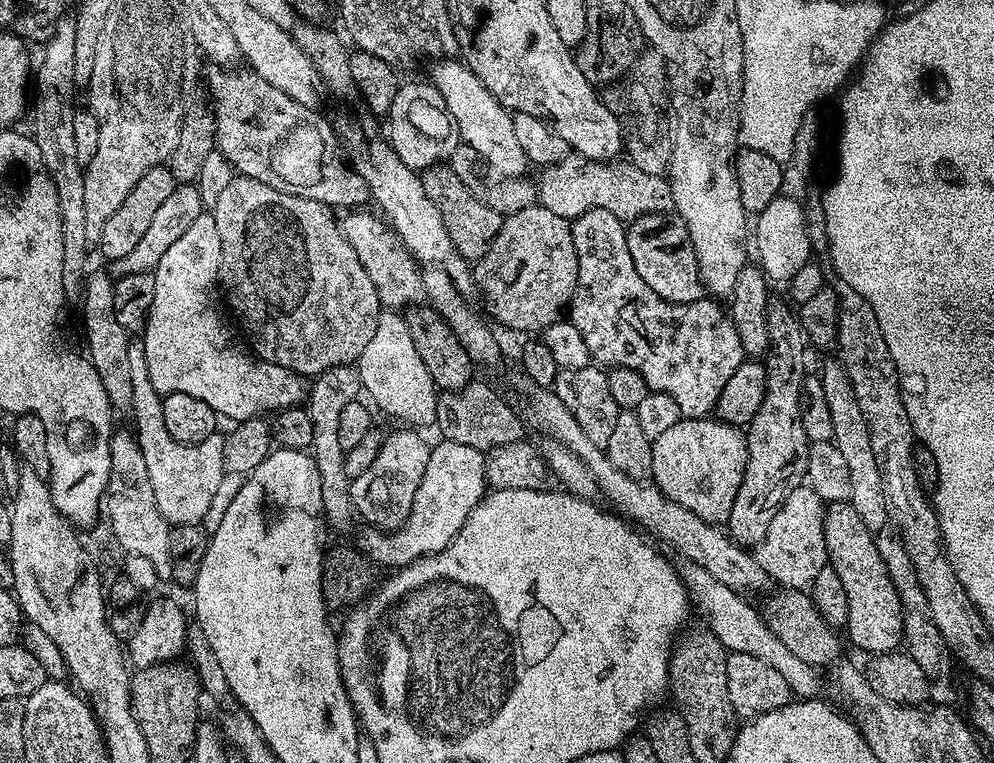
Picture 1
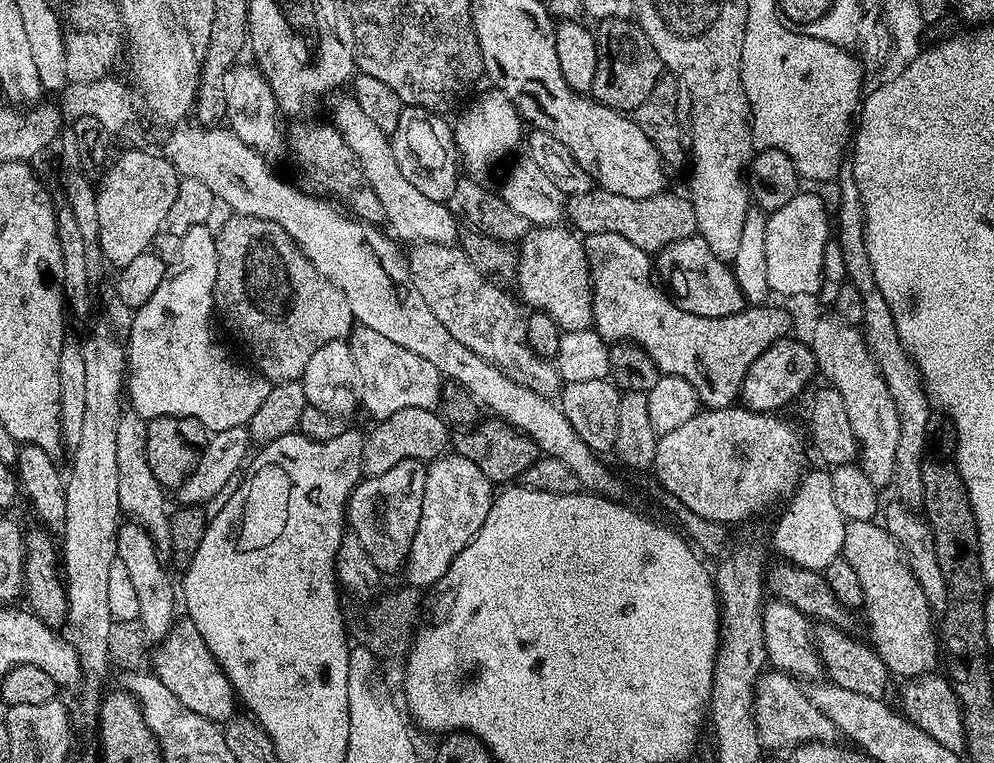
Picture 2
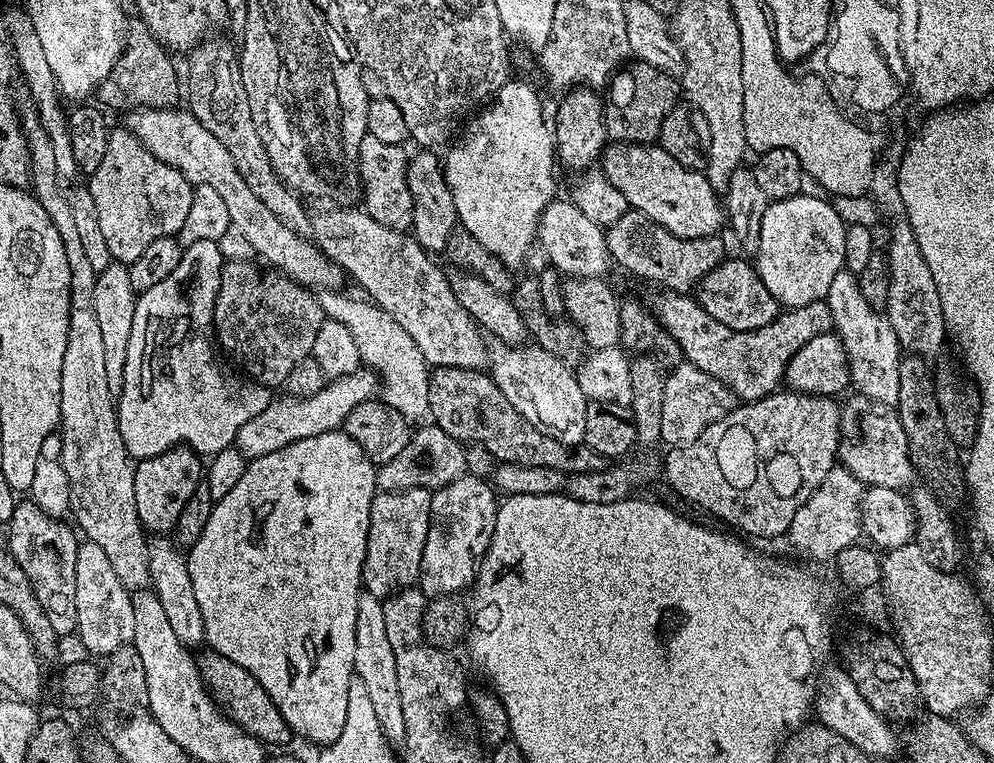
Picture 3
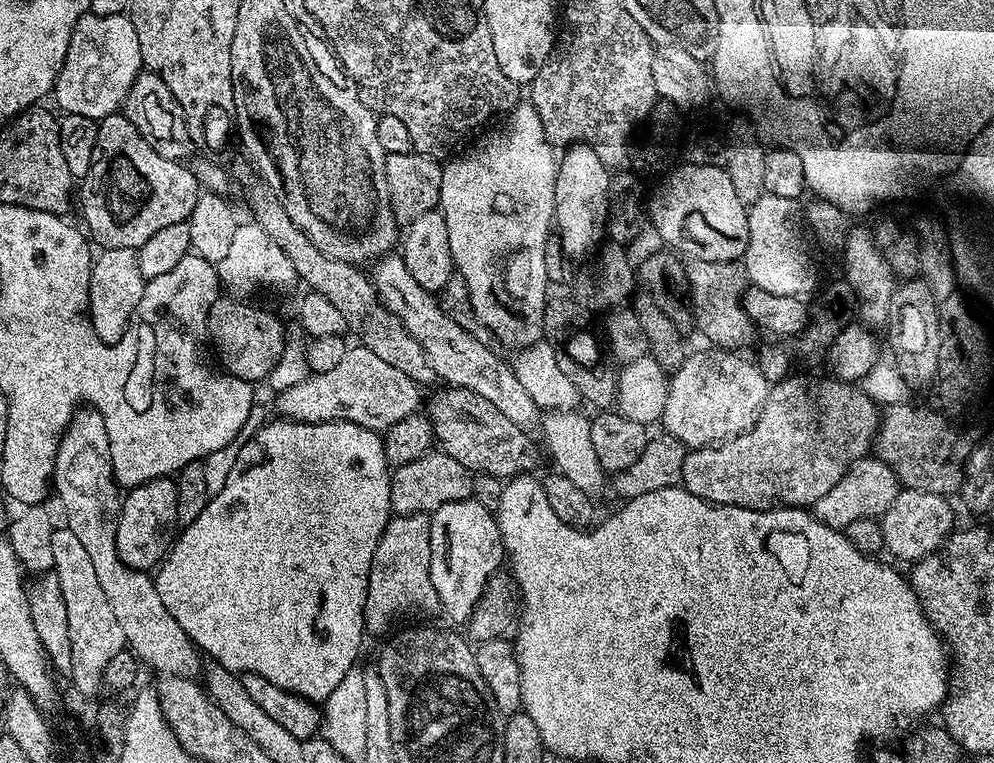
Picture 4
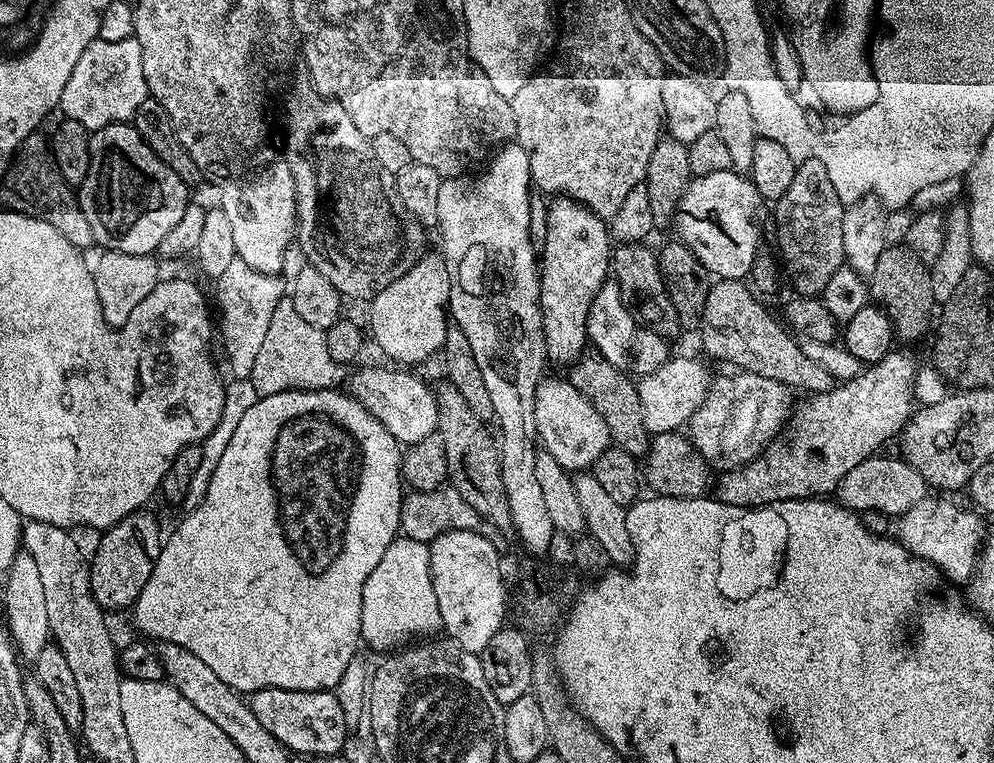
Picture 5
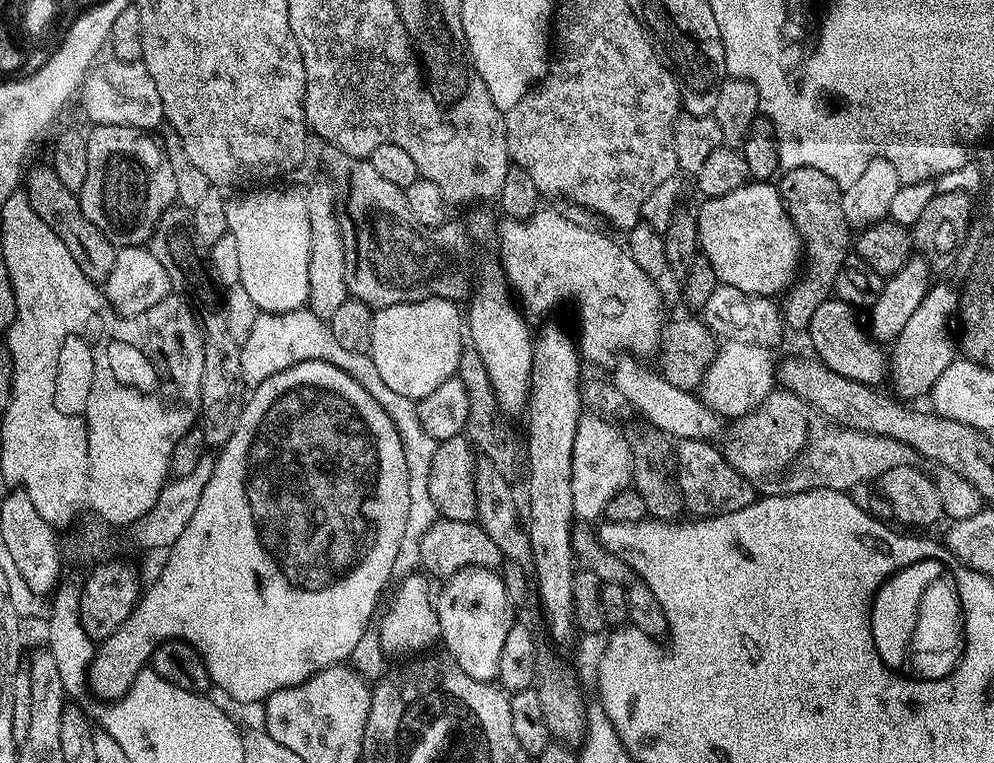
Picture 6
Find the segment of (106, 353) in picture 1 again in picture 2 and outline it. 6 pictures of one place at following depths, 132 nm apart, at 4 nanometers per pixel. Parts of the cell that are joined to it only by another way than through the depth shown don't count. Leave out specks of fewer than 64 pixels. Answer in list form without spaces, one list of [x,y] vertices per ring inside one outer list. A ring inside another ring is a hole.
[[[125,411],[118,418],[118,430],[116,431],[116,445],[118,446],[118,498],[120,509],[125,515],[132,515],[137,523],[140,523],[150,534],[150,538],[156,544],[156,551],[161,554],[171,553],[170,546],[170,508],[164,505],[165,489],[154,478],[154,470],[150,470],[150,462],[146,454],[146,434],[148,433],[148,421],[137,416],[135,412]]]

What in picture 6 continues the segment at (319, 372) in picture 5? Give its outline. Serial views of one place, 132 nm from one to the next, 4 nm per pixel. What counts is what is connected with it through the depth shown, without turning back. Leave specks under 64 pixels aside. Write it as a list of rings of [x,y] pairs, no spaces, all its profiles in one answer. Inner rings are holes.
[[[311,309],[285,313],[259,313],[254,327],[246,340],[241,343],[242,374],[247,389],[257,388],[268,377],[272,377],[290,366],[306,361],[324,361],[345,370],[376,402],[394,422],[398,434],[402,438],[402,448],[406,454],[406,468],[410,482],[410,507],[406,513],[406,531],[402,533],[402,546],[398,546],[398,558],[394,562],[394,573],[412,574],[420,564],[420,547],[422,538],[430,526],[438,519],[434,506],[434,498],[430,498],[430,466],[434,466],[434,454],[438,441],[430,438],[426,426],[420,421],[420,410],[417,401],[402,398],[391,390],[390,386],[379,377],[379,371],[369,353],[357,354],[352,350],[343,349],[329,323],[323,317],[312,313]]]

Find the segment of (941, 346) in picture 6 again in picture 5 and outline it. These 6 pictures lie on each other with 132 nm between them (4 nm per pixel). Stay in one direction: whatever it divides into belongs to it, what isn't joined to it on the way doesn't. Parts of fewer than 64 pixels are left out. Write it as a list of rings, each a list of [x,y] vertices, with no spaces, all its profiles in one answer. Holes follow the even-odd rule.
[[[893,350],[888,352],[886,358],[882,358],[877,364],[867,365],[867,367],[865,367],[859,375],[853,378],[853,380],[837,383],[829,392],[813,392],[805,395],[803,397],[804,401],[802,401],[801,404],[799,401],[799,403],[795,405],[794,411],[784,431],[780,433],[777,439],[773,440],[772,443],[769,444],[756,459],[749,462],[749,464],[743,464],[741,468],[727,469],[727,471],[721,475],[724,477],[722,477],[717,484],[715,481],[715,499],[721,500],[723,504],[733,504],[739,508],[760,508],[763,504],[773,504],[779,500],[811,500],[813,498],[824,498],[829,494],[835,493],[840,487],[842,478],[846,478],[846,474],[850,474],[850,470],[854,470],[854,466],[858,466],[858,462],[862,462],[866,458],[877,455],[877,453],[883,449],[880,447],[882,447],[891,436],[899,437],[901,433],[903,433],[904,427],[906,427],[908,421],[912,419],[912,413],[914,411],[914,381],[917,367],[918,361],[916,361],[910,353]]]

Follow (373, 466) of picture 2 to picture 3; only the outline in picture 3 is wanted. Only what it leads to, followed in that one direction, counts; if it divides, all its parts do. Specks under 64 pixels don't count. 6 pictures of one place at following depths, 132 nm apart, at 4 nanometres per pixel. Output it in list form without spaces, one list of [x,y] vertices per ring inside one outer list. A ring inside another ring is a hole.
[[[428,422],[425,428],[416,428],[413,431],[410,442],[406,442],[403,450],[399,451],[390,462],[379,465],[376,469],[376,487],[382,492],[397,492],[407,488],[426,488],[435,490],[444,488],[450,482],[454,482],[459,476],[467,473],[465,445],[446,434],[445,430],[440,429],[436,423]]]

